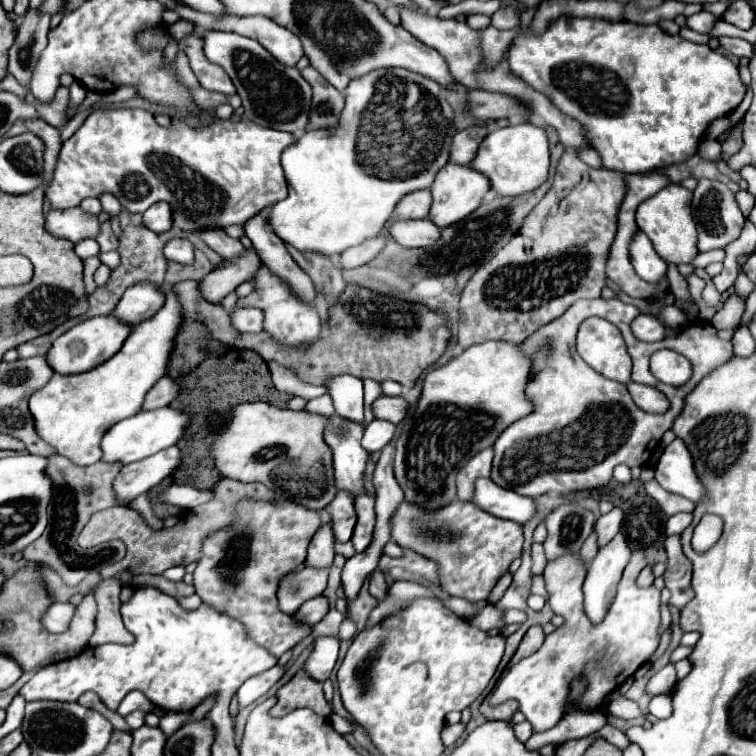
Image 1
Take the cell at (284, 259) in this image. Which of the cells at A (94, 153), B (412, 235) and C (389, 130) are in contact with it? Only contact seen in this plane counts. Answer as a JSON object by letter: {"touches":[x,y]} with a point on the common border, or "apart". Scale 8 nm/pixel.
{"A":{"touches":[255,214]},"B":"apart","C":{"touches":[273,228]}}

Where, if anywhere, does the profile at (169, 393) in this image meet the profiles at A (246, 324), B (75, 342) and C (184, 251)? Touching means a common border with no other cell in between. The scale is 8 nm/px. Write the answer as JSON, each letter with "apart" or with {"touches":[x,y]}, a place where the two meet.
{"A":"apart","B":"apart","C":"apart"}

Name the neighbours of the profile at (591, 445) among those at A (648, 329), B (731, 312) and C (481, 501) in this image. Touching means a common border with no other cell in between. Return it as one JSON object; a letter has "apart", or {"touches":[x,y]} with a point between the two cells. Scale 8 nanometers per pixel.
{"A":{"touches":[636,337]},"B":{"touches":[712,325]},"C":{"touches":[512,489]}}

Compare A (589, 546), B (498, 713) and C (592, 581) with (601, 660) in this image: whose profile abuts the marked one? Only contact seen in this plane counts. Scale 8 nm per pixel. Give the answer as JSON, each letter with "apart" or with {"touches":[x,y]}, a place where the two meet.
{"A":{"touches":[581,560]},"B":{"touches":[505,701]},"C":{"touches":[613,600]}}

